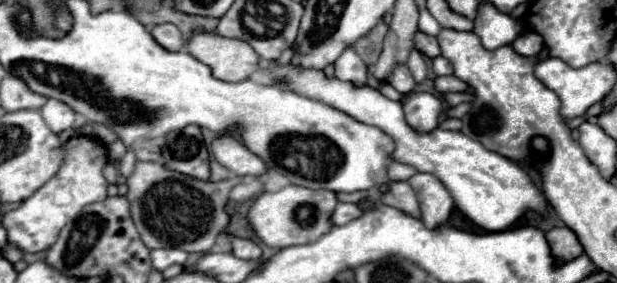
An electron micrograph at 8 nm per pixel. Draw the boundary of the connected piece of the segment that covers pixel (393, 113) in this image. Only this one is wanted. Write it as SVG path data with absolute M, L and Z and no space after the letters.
M275 61L261 69L271 79L287 79L287 87L291 91L331 105L361 123L375 125L385 131L395 141L395 151L391 157L415 167L421 173L435 175L449 189L457 209L481 229L505 231L513 223L517 223L527 211L533 211L543 219L549 217L545 195L537 189L537 185L531 181L531 177L521 165L513 163L503 155L495 155L495 151L487 151L481 143L475 143L475 139L463 135L461 131L435 129L431 133L421 135L405 123L403 107L399 101L391 101L371 87L355 87L339 79L327 79L323 71L299 69L295 65L277 65Z

